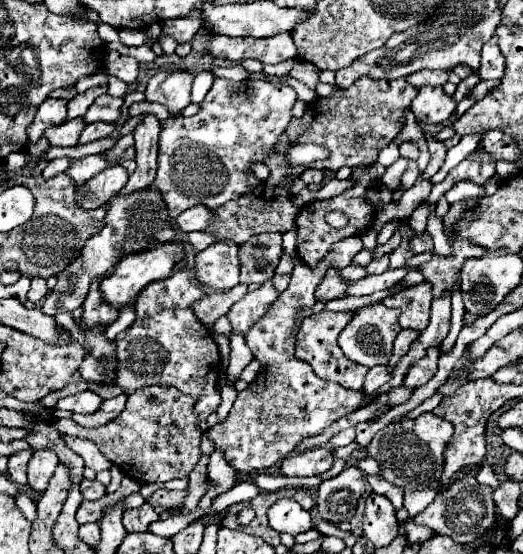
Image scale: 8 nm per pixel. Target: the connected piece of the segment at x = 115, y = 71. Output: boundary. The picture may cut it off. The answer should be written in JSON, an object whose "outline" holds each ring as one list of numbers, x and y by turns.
{"outline":[[118,51,106,53,106,71,122,79,124,83,134,83,138,77,138,61,128,55,118,55]]}

